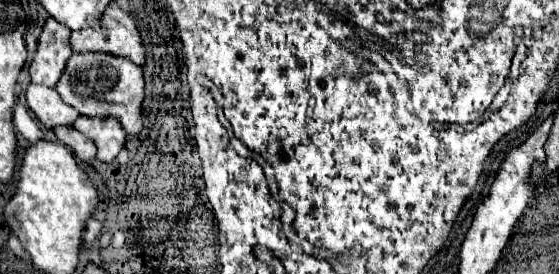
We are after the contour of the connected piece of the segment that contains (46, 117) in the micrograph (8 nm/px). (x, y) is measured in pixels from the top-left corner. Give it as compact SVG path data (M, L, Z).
M28 84L26 104L36 114L36 118L46 126L64 126L72 124L80 114L72 106L64 104L54 88L44 88L40 84Z

